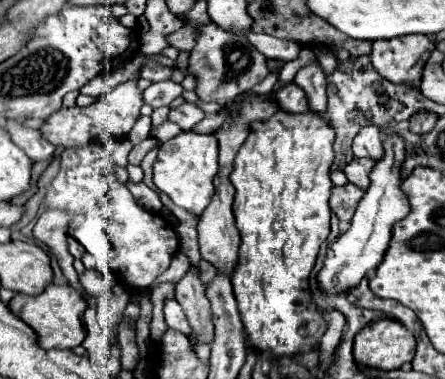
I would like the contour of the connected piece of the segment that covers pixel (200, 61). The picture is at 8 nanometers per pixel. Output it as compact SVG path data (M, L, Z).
M214 22L200 28L198 42L194 50L190 52L190 66L188 72L192 72L198 80L196 94L204 102L228 102L236 98L238 94L254 88L268 76L268 68L264 68L264 54L260 54L244 36L234 36L222 28L218 28Z

